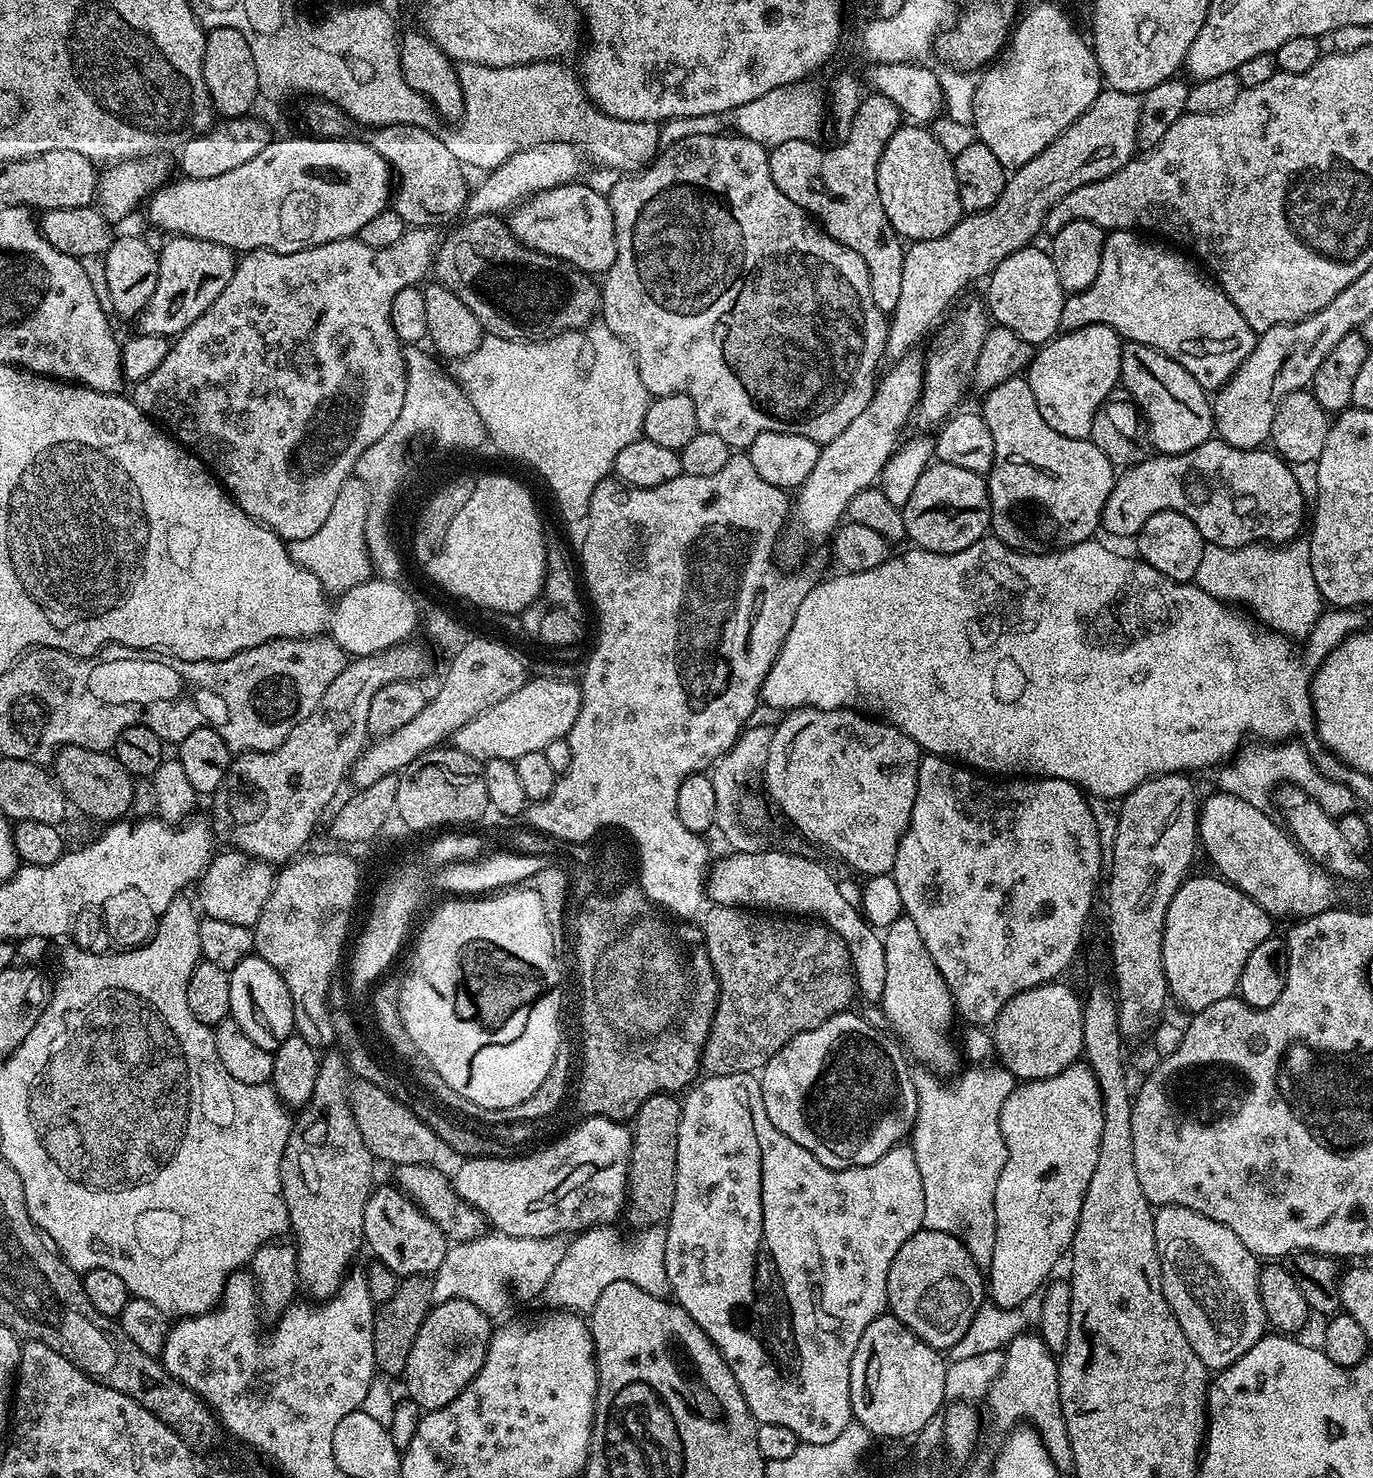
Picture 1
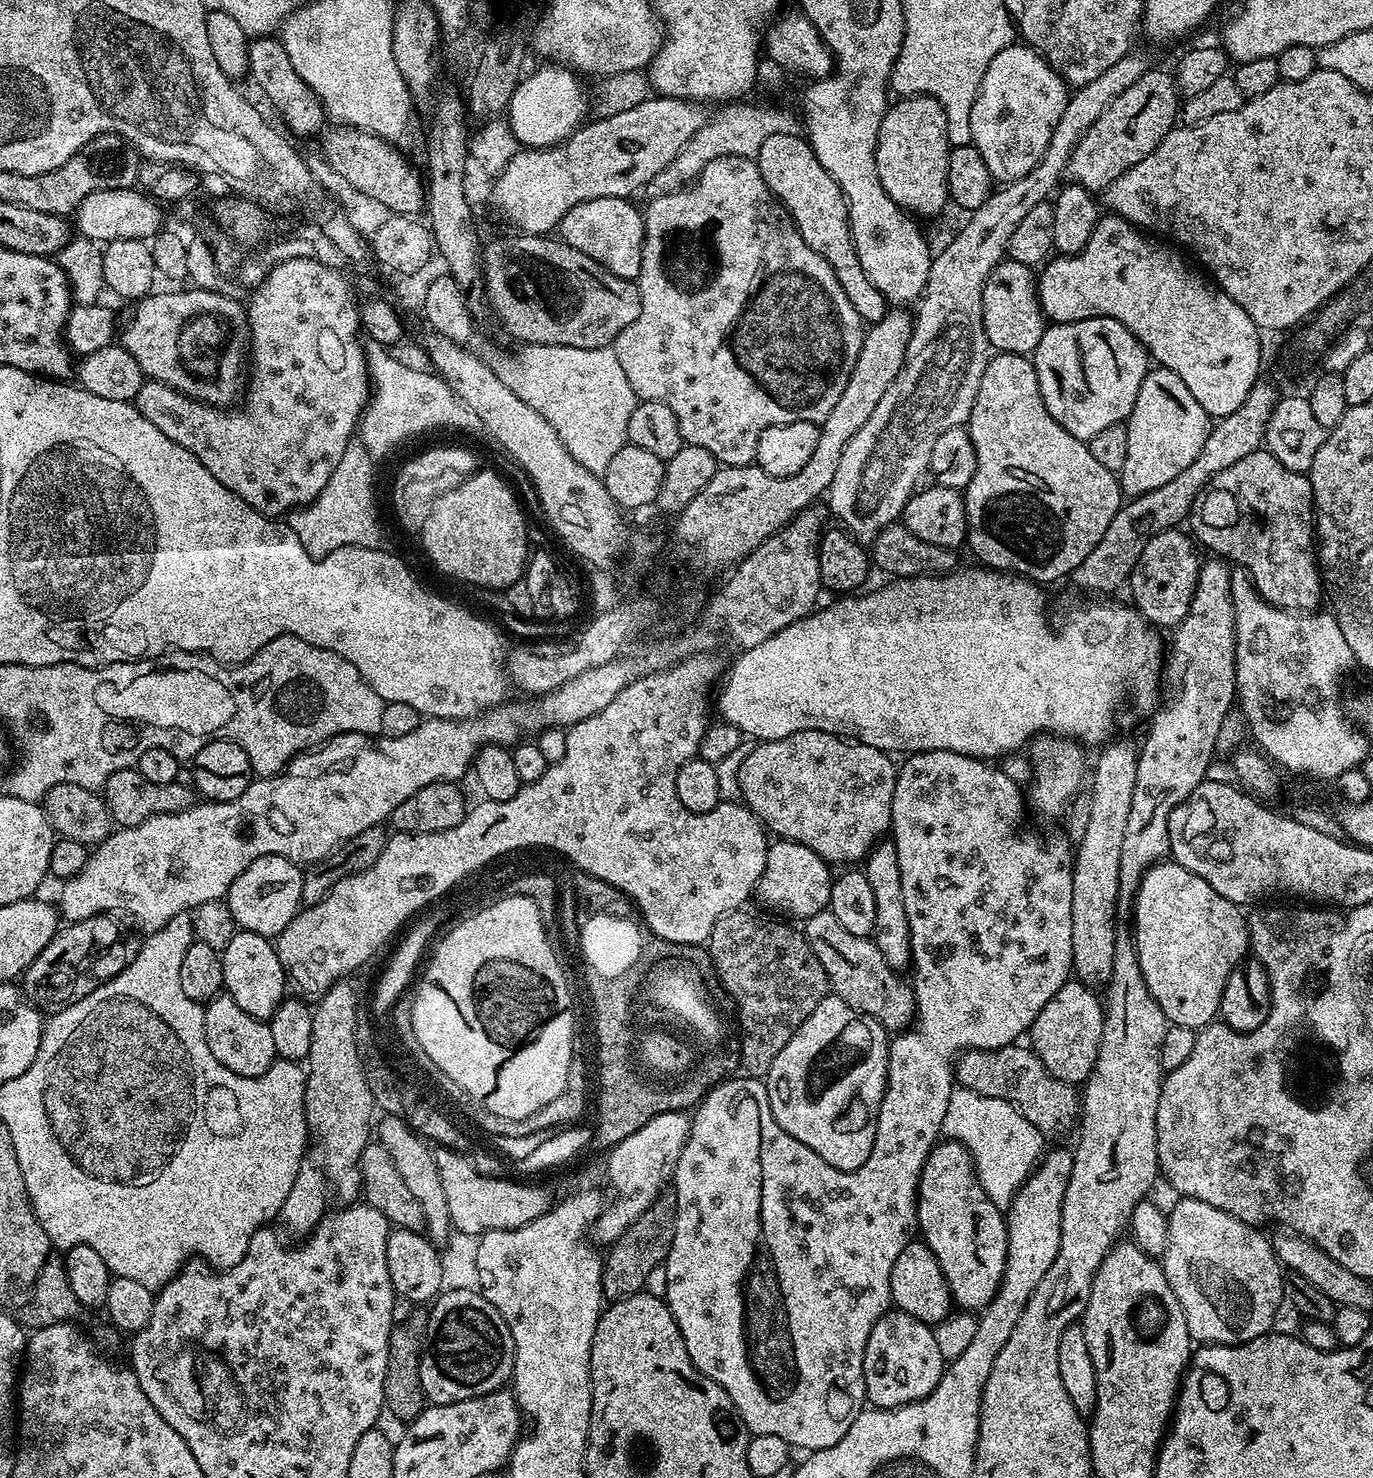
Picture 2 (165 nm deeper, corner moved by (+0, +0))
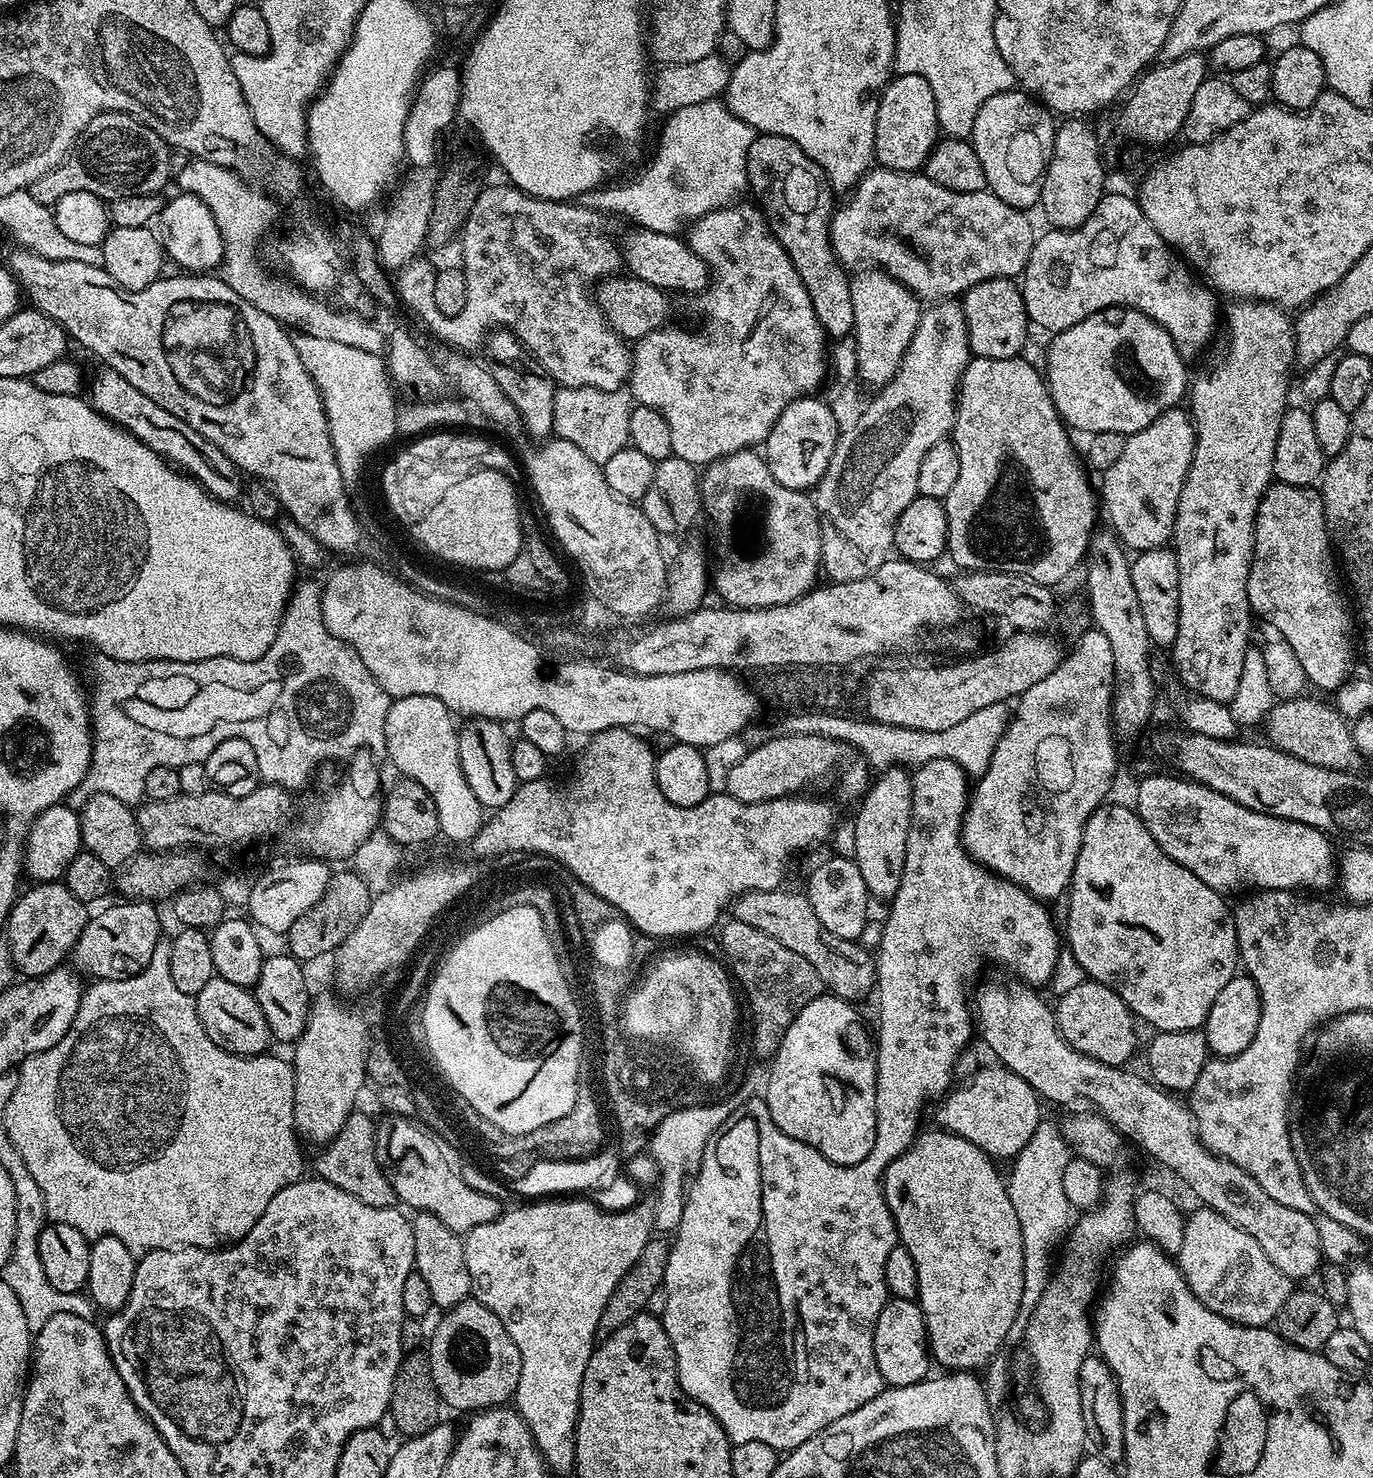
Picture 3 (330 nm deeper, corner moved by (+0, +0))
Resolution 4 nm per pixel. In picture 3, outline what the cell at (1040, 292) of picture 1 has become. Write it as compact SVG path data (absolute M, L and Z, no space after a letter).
M990 278L978 282L964 293L962 303L968 327L968 351L973 357L1010 358L1023 353L1030 321L1024 305L1024 293L1015 279Z

